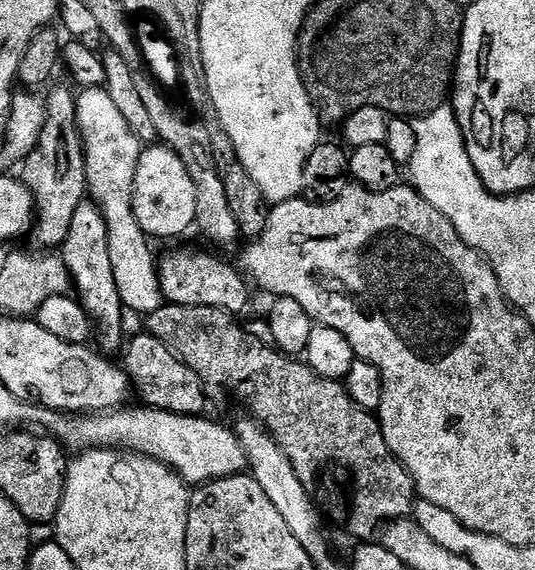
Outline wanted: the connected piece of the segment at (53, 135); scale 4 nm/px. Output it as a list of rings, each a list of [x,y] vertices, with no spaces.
[[[68,85],[56,86],[47,94],[45,123],[39,136],[39,144],[23,163],[23,181],[31,192],[35,207],[31,238],[34,238],[41,245],[38,247],[45,252],[64,244],[67,231],[71,229],[71,220],[75,216],[75,208],[79,208],[79,204],[87,198],[85,149],[77,127],[77,94]]]

